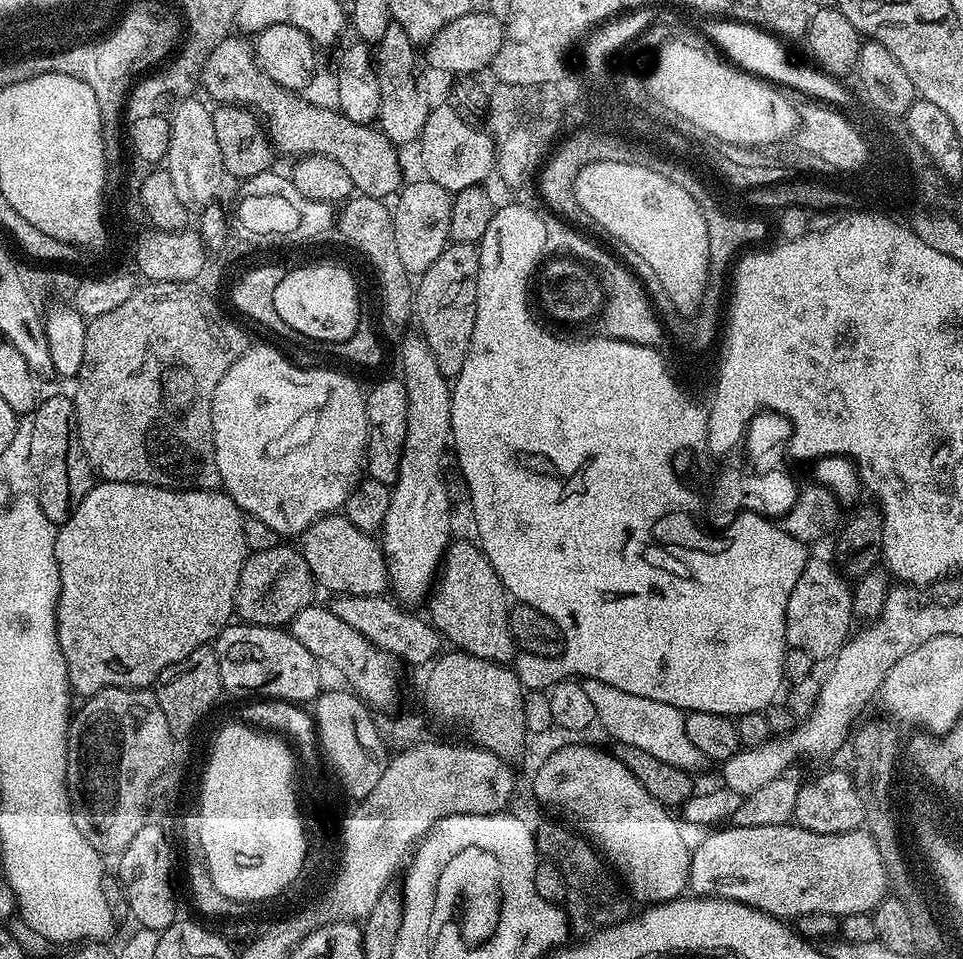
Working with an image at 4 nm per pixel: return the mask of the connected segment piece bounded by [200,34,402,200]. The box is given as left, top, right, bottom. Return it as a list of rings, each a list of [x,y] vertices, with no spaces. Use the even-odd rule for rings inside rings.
[[[228,35],[213,53],[206,58],[201,72],[200,83],[216,99],[217,105],[238,104],[241,108],[250,108],[260,117],[277,153],[285,152],[291,158],[301,156],[325,156],[334,158],[338,166],[350,174],[353,189],[361,196],[372,196],[384,200],[399,193],[400,156],[397,145],[381,132],[379,127],[370,124],[350,122],[335,107],[319,108],[316,104],[307,104],[288,88],[274,82],[274,78],[260,69],[253,45],[243,40],[243,35]]]

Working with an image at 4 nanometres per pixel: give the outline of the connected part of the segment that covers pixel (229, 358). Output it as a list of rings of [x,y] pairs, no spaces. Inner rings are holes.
[[[171,279],[168,282],[148,282],[137,287],[136,292],[130,294],[126,302],[122,302],[122,306],[114,306],[110,314],[102,314],[98,322],[89,323],[86,330],[86,354],[82,354],[82,370],[74,378],[74,384],[76,384],[74,403],[76,405],[76,432],[80,436],[80,445],[93,473],[109,472],[107,475],[111,480],[123,484],[156,483],[159,488],[178,488],[180,491],[192,488],[211,491],[221,485],[215,453],[211,450],[211,435],[197,436],[197,431],[200,424],[208,426],[212,423],[212,399],[216,381],[220,380],[222,374],[226,374],[226,370],[230,370],[230,366],[250,344],[250,340],[244,337],[243,330],[231,319],[233,317],[229,313],[214,308],[210,297],[201,295],[200,289],[196,288],[192,282],[177,284],[175,279]],[[184,449],[193,451],[192,455],[185,458],[182,452]]]

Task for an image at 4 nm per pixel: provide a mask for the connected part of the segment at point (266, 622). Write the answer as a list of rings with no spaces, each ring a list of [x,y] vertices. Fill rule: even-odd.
[[[282,542],[270,550],[249,555],[238,578],[234,612],[246,624],[256,624],[259,628],[284,628],[291,625],[298,610],[306,610],[306,606],[314,603],[312,588],[312,571],[306,566],[306,558],[299,547],[287,548],[287,543]]]

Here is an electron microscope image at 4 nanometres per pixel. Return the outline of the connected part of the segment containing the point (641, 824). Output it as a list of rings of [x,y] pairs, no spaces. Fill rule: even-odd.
[[[568,744],[541,762],[532,792],[546,807],[569,816],[577,829],[584,828],[580,829],[583,835],[614,862],[633,901],[647,906],[685,895],[692,854],[680,833],[681,825],[678,820],[676,825],[675,815],[648,793],[617,755],[588,744]]]

